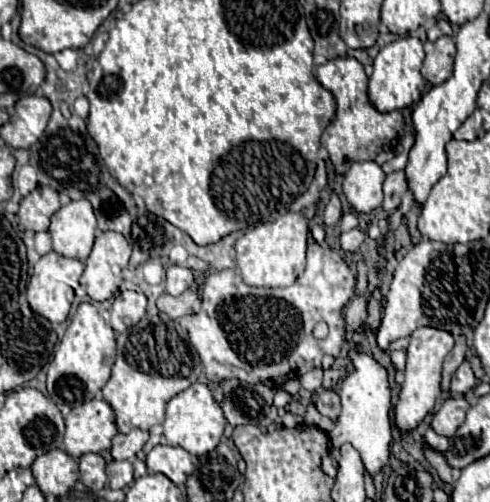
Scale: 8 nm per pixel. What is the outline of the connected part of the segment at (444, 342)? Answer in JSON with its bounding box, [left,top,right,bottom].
[394,327,454,435]

